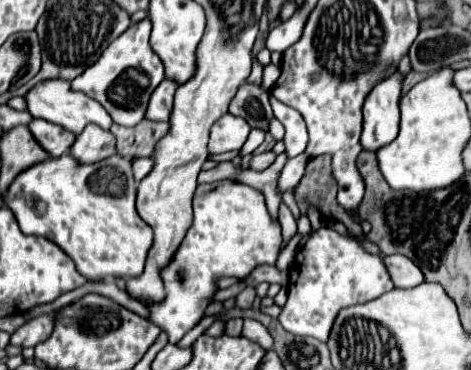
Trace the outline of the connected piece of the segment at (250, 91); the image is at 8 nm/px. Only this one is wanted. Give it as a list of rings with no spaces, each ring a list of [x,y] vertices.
[[[242,83],[230,103],[230,113],[246,119],[250,127],[266,129],[268,121],[272,119],[272,109],[268,103],[266,89],[262,89],[262,85]]]

